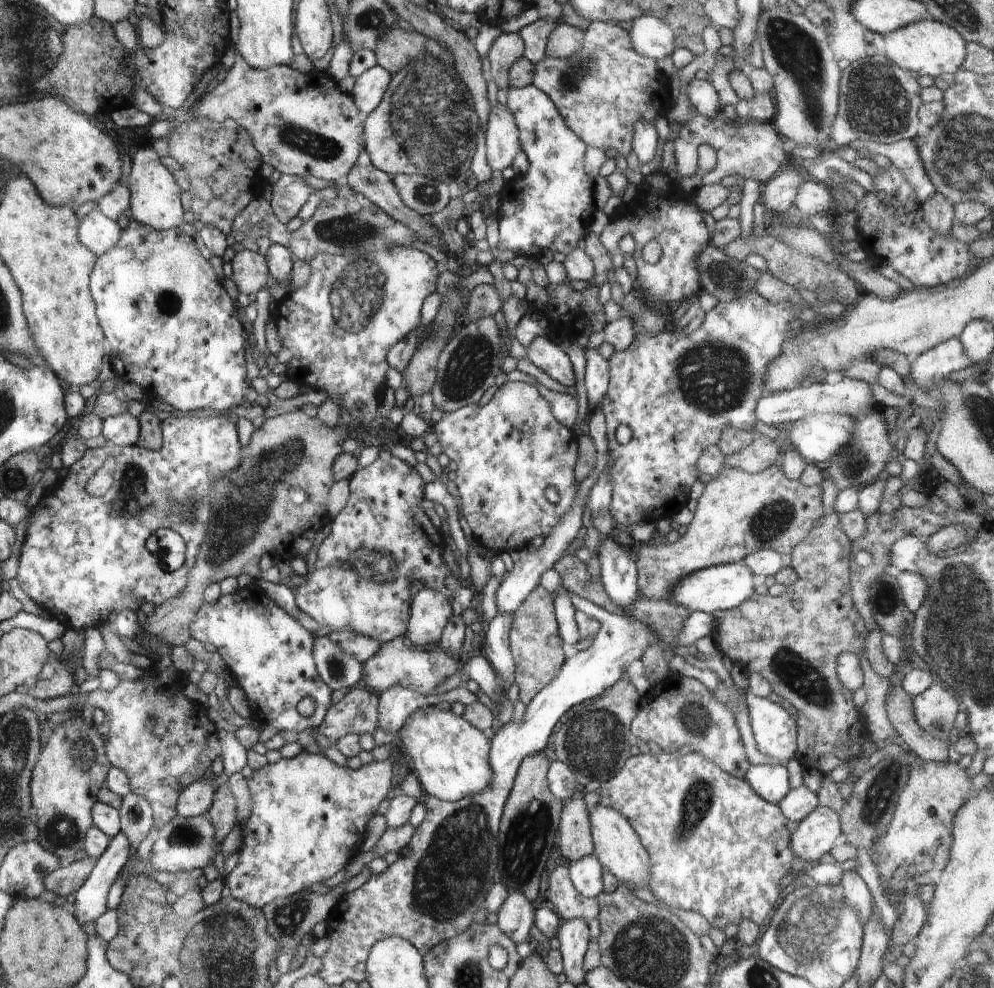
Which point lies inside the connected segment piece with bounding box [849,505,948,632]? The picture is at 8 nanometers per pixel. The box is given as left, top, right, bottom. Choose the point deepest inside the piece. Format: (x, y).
(870, 554)

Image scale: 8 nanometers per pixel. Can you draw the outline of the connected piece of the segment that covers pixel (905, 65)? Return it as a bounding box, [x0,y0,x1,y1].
[884,17,966,77]

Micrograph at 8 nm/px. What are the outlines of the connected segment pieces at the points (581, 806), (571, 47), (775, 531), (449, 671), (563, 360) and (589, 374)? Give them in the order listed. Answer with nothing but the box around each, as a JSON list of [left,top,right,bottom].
[[559,793,594,863],[545,23,585,59],[634,464,825,599],[361,637,462,695],[527,336,576,386],[585,346,609,410]]

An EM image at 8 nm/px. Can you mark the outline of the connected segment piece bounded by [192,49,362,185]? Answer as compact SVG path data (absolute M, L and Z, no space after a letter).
M238 49L235 50L235 62L232 67L227 72L226 78L221 83L218 83L214 90L209 93L204 94L200 100L194 105L192 110L198 111L198 116L196 118L214 119L215 121L226 121L229 119L235 120L242 127L245 127L249 134L253 137L254 146L257 150L262 153L262 162L266 162L273 166L278 172L287 175L296 175L299 177L304 176L316 176L322 178L322 180L328 180L328 182L334 182L335 184L346 183L346 178L348 178L349 170L356 165L357 158L360 156L361 152L358 152L358 144L360 144L360 134L362 134L362 126L358 122L358 109L356 108L357 103L352 102L352 98L348 96L348 93L338 92L336 90L336 80L330 80L331 75L328 75L326 71L318 71L316 68L307 73L298 72L298 69L292 70L288 65L274 65L269 69L259 69L256 67L251 67L246 59L240 54Z

